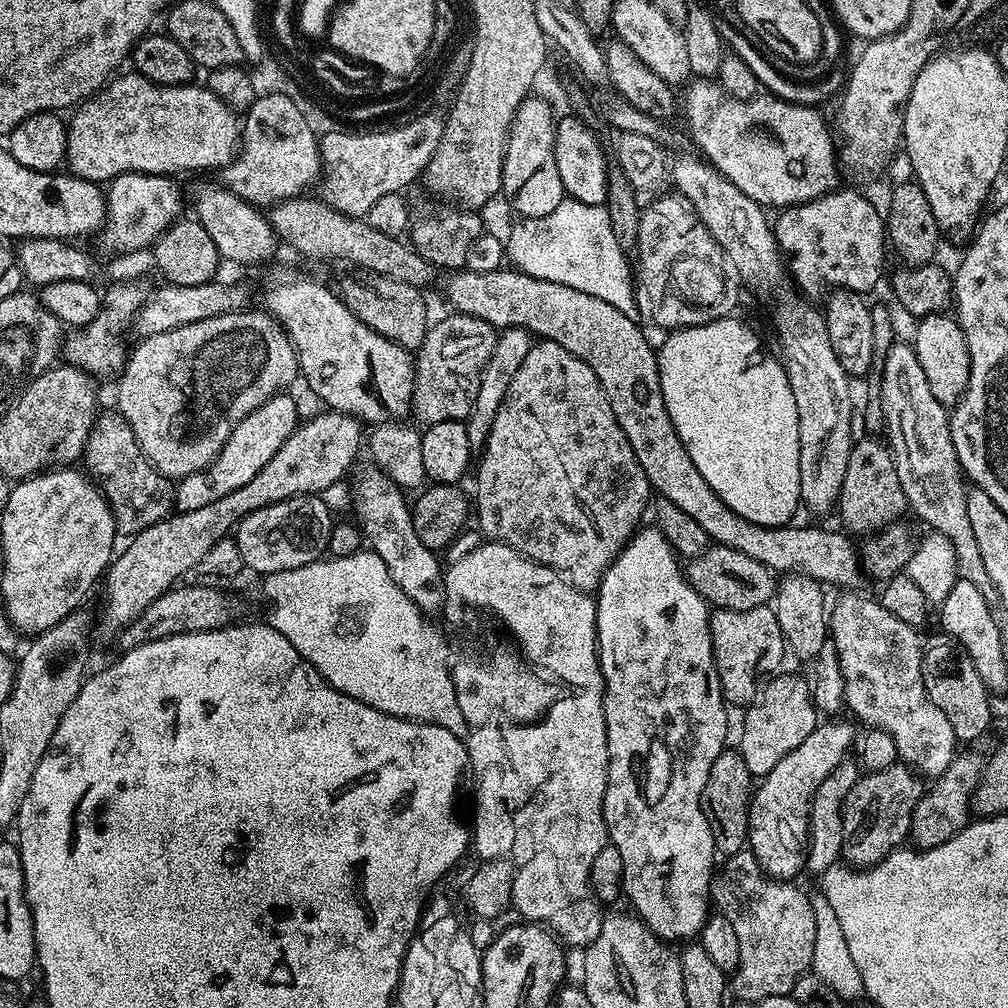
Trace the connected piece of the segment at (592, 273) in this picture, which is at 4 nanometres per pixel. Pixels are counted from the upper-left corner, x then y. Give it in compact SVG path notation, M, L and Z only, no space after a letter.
M566 196L557 209L542 218L521 217L514 221L508 236L505 237L504 259L516 271L530 274L531 277L545 279L548 282L571 286L584 294L601 298L616 309L622 310L627 317L637 321L638 308L634 295L634 274L627 253L622 251L611 229L610 214L607 205L584 203Z

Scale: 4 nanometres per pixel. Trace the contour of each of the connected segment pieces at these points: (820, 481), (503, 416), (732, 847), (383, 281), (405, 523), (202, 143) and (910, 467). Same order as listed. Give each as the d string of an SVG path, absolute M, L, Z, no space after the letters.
M684 150L673 155L670 160L670 180L676 183L675 191L693 204L699 223L716 239L718 246L727 256L727 262L740 277L745 289L757 292L764 300L773 300L776 309L772 312L772 320L776 326L776 336L780 339L780 348L784 351L782 363L788 375L788 385L794 394L794 402L798 406L798 482L803 507L812 512L828 512L837 507L842 482L846 478L846 462L850 462L850 454L854 443L852 436L852 388L848 385L850 375L843 369L839 356L834 352L827 333L827 322L821 309L796 296L793 277L790 275L785 257L782 255L769 213L754 198L742 194L734 182L730 182L717 168L713 168L707 160L699 155Z
M549 340L533 343L530 354L518 366L479 460L474 468L474 516L480 519L480 528L488 535L485 537L552 568L589 594L600 587L604 571L641 527L640 519L650 508L652 484L638 466L638 458L634 458L634 450L630 450L630 442L626 442L594 370L570 350Z
M738 750L720 752L718 758L714 758L714 766L710 766L700 805L706 814L706 822L710 822L716 850L721 857L727 858L745 851L748 843L748 808L752 805L753 791L754 777L742 754Z
M356 274L348 276L338 287L338 295L344 305L370 330L382 334L390 342L409 350L418 350L424 344L424 339L430 327L428 320L428 304L424 301L425 293L406 282L398 282L389 276L375 274Z
M367 466L360 472L360 477L356 480L356 485L352 488L352 504L356 507L355 519L358 521L358 527L366 541L367 547L386 562L386 570L396 577L396 584L410 598L421 612L433 614L440 607L445 607L446 597L444 595L444 572L442 564L440 568L440 556L431 552L426 546L418 542L418 534L414 534L414 522L412 521L412 510L409 501L404 501L405 493L396 485L382 469L375 466Z
M128 70L125 76L119 76L109 79L96 95L88 97L71 113L72 124L70 120L67 125L66 157L66 168L71 175L83 180L110 182L123 172L147 172L150 176L166 176L177 174L176 172L196 172L199 168L219 170L236 159L242 144L241 121L237 113L208 87L200 85L199 88L196 82L179 86L156 84L135 70Z
M894 343L882 359L882 365L878 397L884 408L883 427L888 430L886 443L896 464L898 482L902 482L911 515L916 515L922 523L929 524L928 528L933 533L939 533L951 542L959 579L978 586L978 594L982 594L990 606L995 605L994 582L990 582L990 574L986 574L986 566L978 550L978 538L974 538L974 530L966 514L968 488L954 450L949 409L934 398L930 382L926 382L926 374L922 370L922 362L918 362L918 354L911 343Z

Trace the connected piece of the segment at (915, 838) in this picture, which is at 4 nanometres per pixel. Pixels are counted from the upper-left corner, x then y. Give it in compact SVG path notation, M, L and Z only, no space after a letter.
M961 751L952 759L948 769L931 781L930 787L914 806L910 840L917 849L942 846L942 842L954 838L968 825L973 811L973 792L980 784L985 761L985 757L976 752Z

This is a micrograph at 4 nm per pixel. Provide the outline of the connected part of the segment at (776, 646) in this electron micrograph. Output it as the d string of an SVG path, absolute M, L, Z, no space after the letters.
M771 606L755 608L754 610L726 610L716 608L708 617L710 634L712 635L712 653L720 679L720 689L729 705L741 704L747 706L756 698L757 692L773 674L781 671L780 663L786 657L786 645L782 626L778 626L778 618Z

